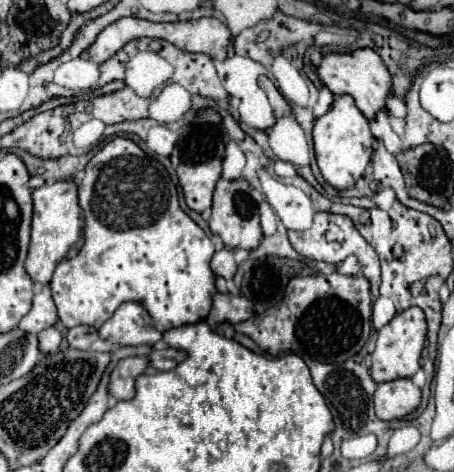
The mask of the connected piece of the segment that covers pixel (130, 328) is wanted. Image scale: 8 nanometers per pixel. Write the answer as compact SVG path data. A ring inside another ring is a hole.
M122 303L116 313L98 329L98 335L116 345L154 345L162 339L140 303Z

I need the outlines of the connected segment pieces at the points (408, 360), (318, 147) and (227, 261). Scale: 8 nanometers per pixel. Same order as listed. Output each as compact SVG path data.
M410 307L398 313L388 325L378 331L376 347L372 351L370 375L376 383L386 383L394 379L410 379L420 369L420 355L426 341L426 317L422 309Z
M350 95L336 97L330 111L316 119L316 125L314 125L314 151L316 151L316 161L318 161L322 177L336 191L344 191L344 189L354 187L356 181L364 175L364 169L370 163L372 151L374 151L374 137L370 133L368 119L356 107L356 103L354 103L354 99Z
M220 249L218 253L214 253L210 267L214 271L216 277L224 277L224 279L232 279L236 273L236 263L234 263L234 253L230 249Z

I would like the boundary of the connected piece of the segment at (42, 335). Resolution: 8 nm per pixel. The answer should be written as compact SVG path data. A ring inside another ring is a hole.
M48 327L44 331L38 333L38 349L40 353L44 355L50 355L50 353L56 353L58 351L58 345L60 345L60 333L56 331L56 327Z

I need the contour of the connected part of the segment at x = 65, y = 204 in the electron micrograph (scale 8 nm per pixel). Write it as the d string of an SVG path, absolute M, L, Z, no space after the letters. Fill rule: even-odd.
M56 181L52 185L42 185L40 189L32 191L32 201L34 215L30 225L30 249L24 267L34 283L48 285L56 265L66 259L68 251L80 239L84 227L84 213L78 205L78 187L72 181Z

